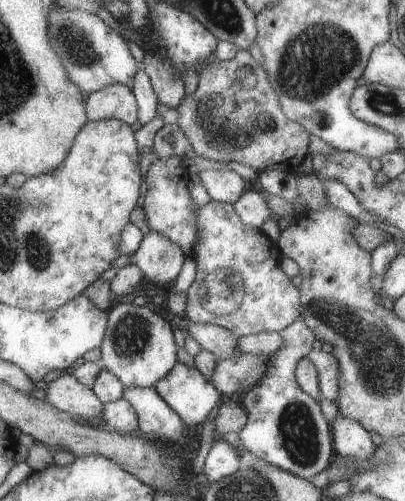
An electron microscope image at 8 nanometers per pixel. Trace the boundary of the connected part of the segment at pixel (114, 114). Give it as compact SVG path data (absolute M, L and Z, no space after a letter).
M123 85L92 92L87 99L89 117L92 121L114 118L132 125L139 118L139 107L136 107L134 96L130 88Z

